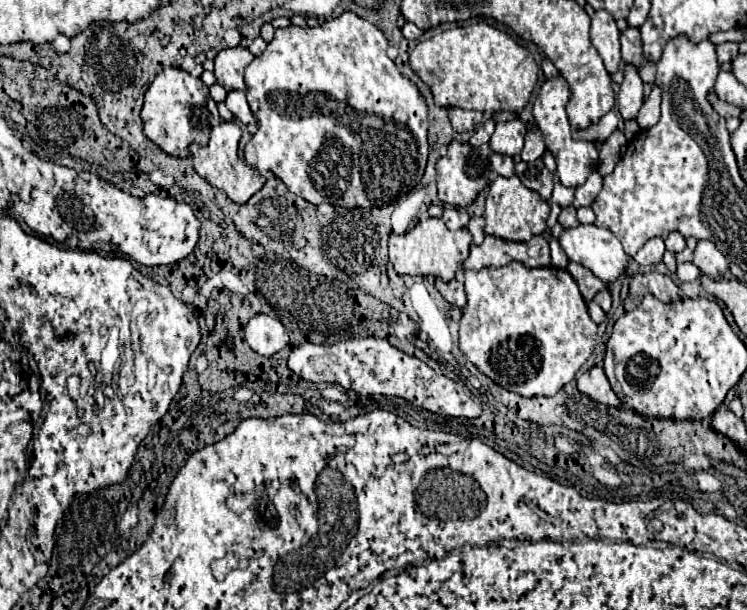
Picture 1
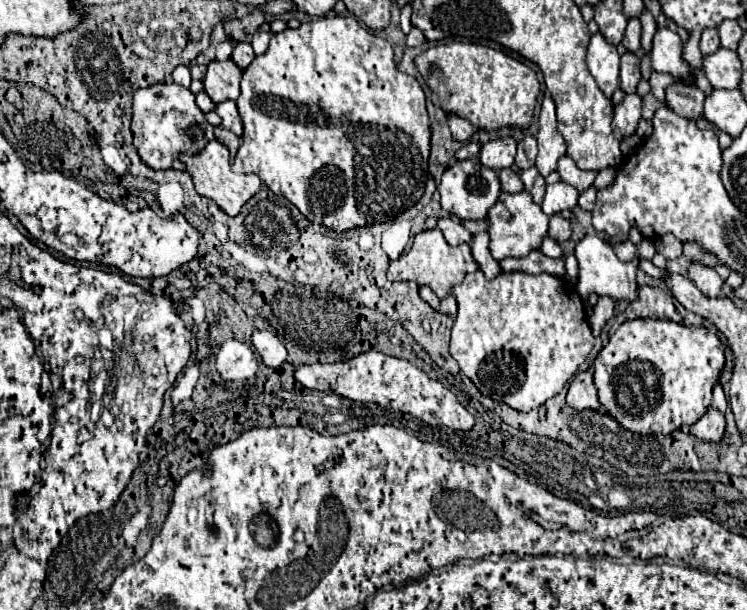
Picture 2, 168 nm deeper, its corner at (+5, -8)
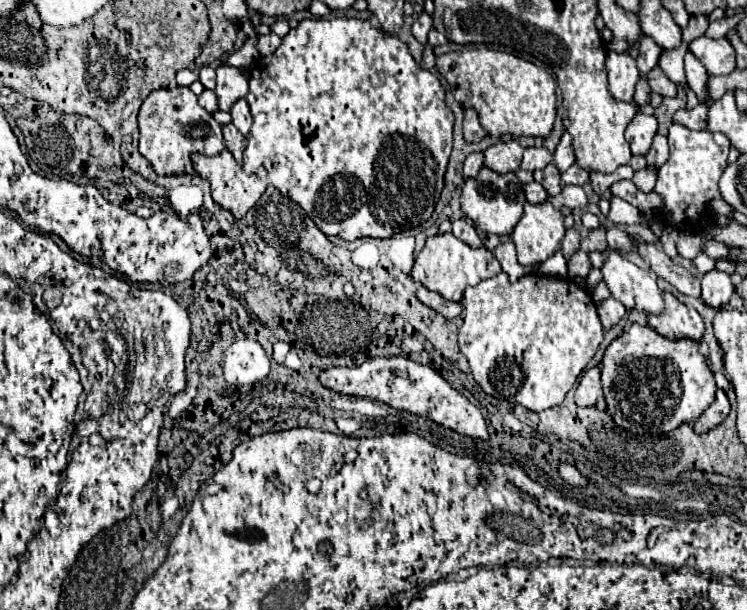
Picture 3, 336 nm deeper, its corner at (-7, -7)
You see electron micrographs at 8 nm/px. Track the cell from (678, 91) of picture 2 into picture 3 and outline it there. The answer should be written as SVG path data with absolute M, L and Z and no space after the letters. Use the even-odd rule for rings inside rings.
M656 65L646 77L648 77L650 89L656 91L656 93L660 93L662 97L676 97L676 95L678 95L676 83L672 83L672 81L664 75L664 71L662 71L658 65Z

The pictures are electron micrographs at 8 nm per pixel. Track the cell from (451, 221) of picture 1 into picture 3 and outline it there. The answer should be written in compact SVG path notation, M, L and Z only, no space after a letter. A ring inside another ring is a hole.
M466 219L452 221L452 233L454 233L460 241L464 241L466 245L470 245L470 247L482 247L482 241L480 241L474 225L472 225L470 221L466 221Z

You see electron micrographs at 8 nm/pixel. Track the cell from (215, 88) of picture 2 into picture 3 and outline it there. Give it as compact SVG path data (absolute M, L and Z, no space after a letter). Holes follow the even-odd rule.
M220 65L216 69L216 95L222 111L230 111L230 107L246 97L248 93L248 77L242 69L230 67L230 65Z

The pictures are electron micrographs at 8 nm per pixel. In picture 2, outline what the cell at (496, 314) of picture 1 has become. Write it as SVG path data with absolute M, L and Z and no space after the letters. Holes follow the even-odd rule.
M478 270L468 274L462 284L454 286L452 294L458 302L458 316L454 320L450 340L452 358L484 396L506 402L514 410L530 412L554 398L594 346L584 302L576 288L564 278L552 274L504 272L498 278L488 280Z

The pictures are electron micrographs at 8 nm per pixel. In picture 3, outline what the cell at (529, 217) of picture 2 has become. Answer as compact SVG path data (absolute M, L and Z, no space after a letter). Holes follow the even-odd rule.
M550 201L536 205L524 203L524 215L510 237L516 245L520 265L544 263L556 249L560 249L564 237L564 215L554 209Z

